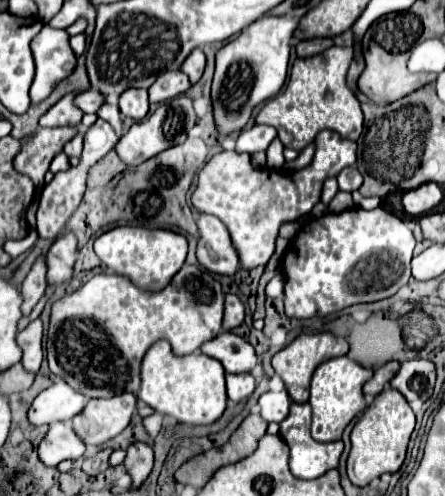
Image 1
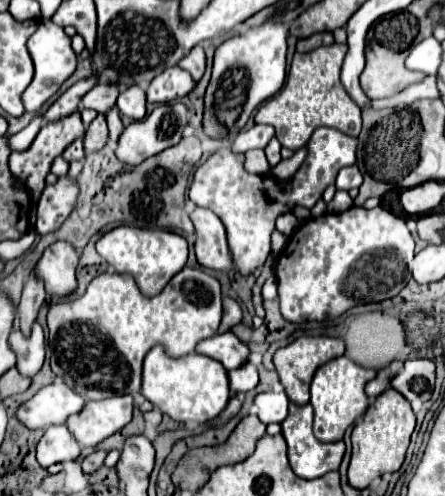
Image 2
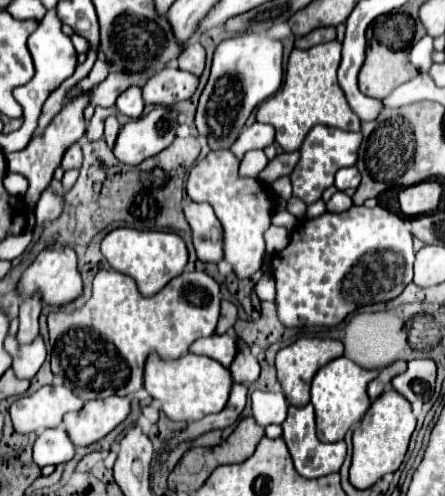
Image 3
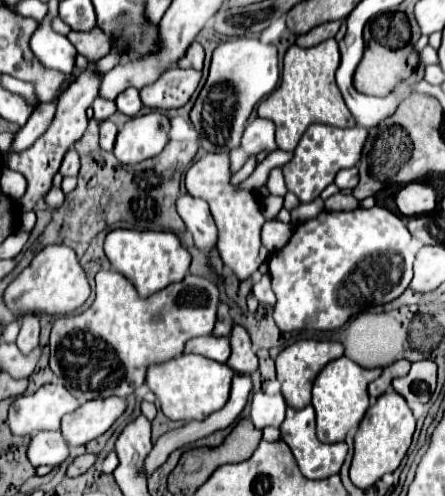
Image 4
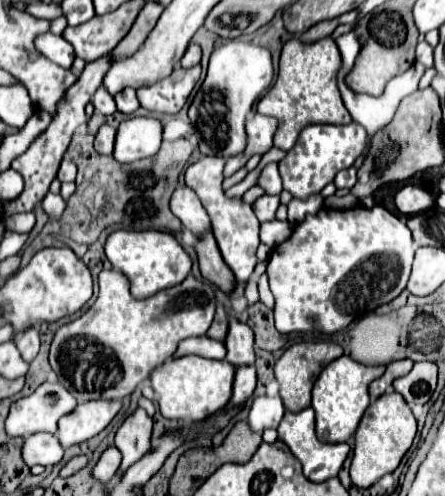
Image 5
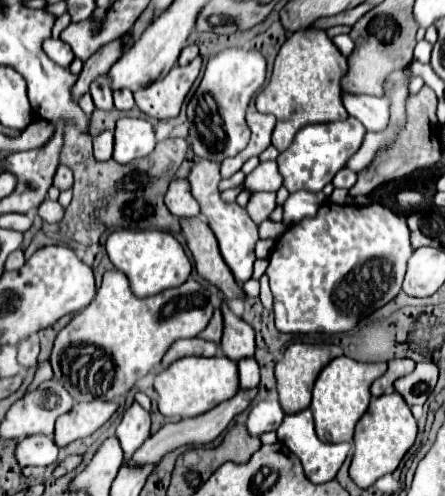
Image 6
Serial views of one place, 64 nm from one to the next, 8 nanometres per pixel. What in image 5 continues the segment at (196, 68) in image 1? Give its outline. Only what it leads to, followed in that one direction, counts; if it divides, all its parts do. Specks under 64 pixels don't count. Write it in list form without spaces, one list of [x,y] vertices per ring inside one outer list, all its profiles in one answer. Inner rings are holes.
[[[190,44],[190,48],[186,48],[186,52],[184,52],[184,58],[180,60],[180,66],[190,68],[194,64],[200,64],[200,56],[202,56],[200,46],[198,44]]]

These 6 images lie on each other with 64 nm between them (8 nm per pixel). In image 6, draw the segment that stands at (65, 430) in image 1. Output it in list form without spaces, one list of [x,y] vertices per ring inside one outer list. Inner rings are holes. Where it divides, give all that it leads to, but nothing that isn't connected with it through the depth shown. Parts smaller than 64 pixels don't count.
[[[28,436],[16,444],[16,462],[20,466],[48,466],[58,460],[58,448],[50,436]]]

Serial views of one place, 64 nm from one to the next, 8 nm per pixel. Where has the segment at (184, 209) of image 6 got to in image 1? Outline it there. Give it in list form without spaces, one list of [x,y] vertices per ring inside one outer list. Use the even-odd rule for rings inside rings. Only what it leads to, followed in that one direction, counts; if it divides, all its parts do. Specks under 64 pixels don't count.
[[[204,212],[196,214],[196,226],[200,232],[196,246],[198,262],[210,272],[234,276],[240,264],[226,226],[216,216]]]

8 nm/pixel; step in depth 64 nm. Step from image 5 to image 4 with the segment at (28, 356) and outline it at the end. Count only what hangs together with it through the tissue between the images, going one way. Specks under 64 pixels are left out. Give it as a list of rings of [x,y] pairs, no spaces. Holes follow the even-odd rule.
[[[24,316],[22,320],[22,328],[20,328],[20,334],[18,334],[18,348],[24,352],[24,354],[30,354],[32,350],[38,348],[38,332],[40,332],[40,324],[38,324],[38,318],[36,316]]]

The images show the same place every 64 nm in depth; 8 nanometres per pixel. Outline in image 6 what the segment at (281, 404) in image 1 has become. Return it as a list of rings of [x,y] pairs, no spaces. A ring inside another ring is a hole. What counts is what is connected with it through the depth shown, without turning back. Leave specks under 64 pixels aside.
[[[258,402],[252,406],[246,428],[252,436],[262,436],[264,432],[272,432],[280,426],[280,420],[284,418],[284,412],[280,408],[280,404],[274,402]]]

